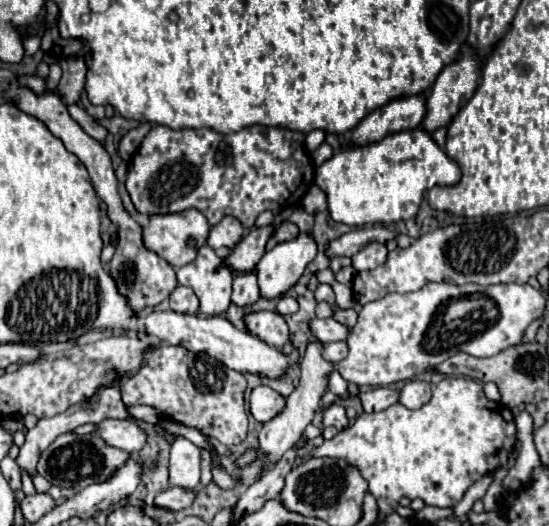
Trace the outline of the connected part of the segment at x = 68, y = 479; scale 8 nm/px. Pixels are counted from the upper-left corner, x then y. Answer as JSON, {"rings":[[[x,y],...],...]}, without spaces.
{"rings":[[[66,432],[60,434],[40,456],[38,460],[38,474],[42,478],[46,478],[50,484],[58,486],[58,488],[72,488],[72,490],[82,490],[90,484],[96,482],[106,482],[120,466],[124,466],[128,462],[130,454],[108,446],[100,436],[96,434],[86,434],[86,436],[78,436],[74,432]]]}

